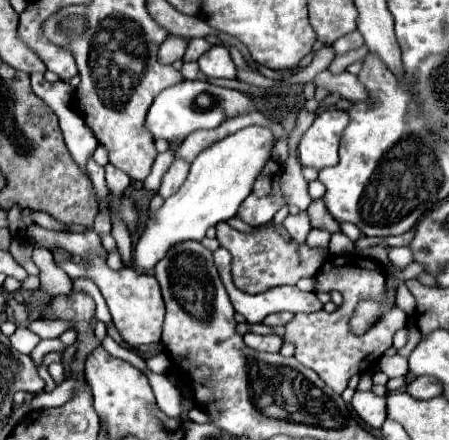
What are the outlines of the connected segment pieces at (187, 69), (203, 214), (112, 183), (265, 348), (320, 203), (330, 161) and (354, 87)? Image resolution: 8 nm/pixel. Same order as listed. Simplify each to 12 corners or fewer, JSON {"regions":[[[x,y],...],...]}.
{"regions":[[[184,62],[186,80],[206,80],[196,62]],[[248,126],[202,150],[134,246],[150,270],[170,246],[234,218],[274,134]],[[108,163],[105,179],[114,196],[120,196],[130,184],[124,172]],[[244,334],[246,346],[258,352],[280,352],[276,334]],[[314,200],[306,214],[314,228],[340,230],[324,200]],[[318,114],[298,142],[298,162],[316,170],[336,164],[348,114]],[[322,70],[314,78],[350,102],[364,102],[366,88],[350,72]]]}

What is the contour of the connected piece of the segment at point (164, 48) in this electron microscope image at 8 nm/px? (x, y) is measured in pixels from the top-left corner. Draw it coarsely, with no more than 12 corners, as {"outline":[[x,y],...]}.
{"outline":[[168,36],[158,50],[158,62],[182,60],[186,40]]}

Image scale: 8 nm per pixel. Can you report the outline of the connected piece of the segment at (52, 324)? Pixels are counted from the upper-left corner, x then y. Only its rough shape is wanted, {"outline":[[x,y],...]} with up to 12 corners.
{"outline":[[38,318],[28,328],[41,339],[58,338],[70,322]]}

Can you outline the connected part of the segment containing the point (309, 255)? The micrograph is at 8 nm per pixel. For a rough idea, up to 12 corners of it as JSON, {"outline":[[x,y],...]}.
{"outline":[[216,226],[238,290],[266,292],[312,278],[326,252],[270,228]]}

